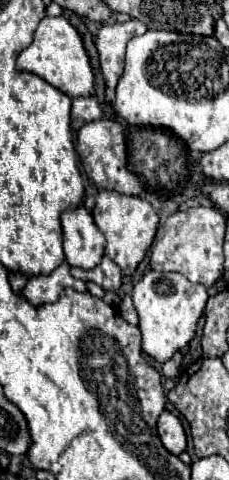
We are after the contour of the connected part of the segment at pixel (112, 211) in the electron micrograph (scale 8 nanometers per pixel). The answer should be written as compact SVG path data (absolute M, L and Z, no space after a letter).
M101 190L95 200L93 220L107 240L105 256L109 256L121 268L121 272L125 276L131 276L135 272L135 268L139 266L139 262L145 258L145 254L155 238L157 224L159 224L157 210L143 198L125 196L115 190Z

